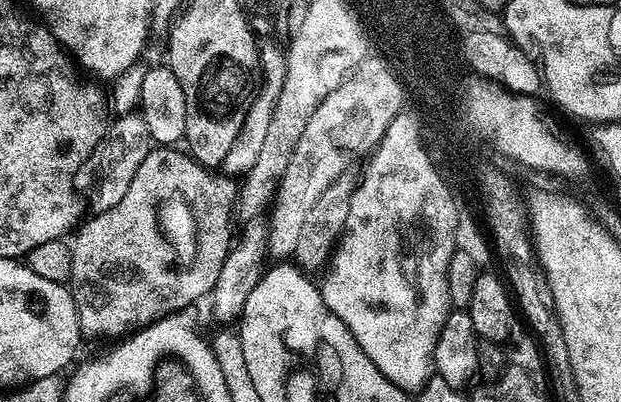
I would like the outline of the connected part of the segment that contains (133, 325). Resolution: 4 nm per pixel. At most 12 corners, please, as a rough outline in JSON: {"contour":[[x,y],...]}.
{"contour":[[150,149],[72,235],[86,339],[212,295],[239,186]]}

